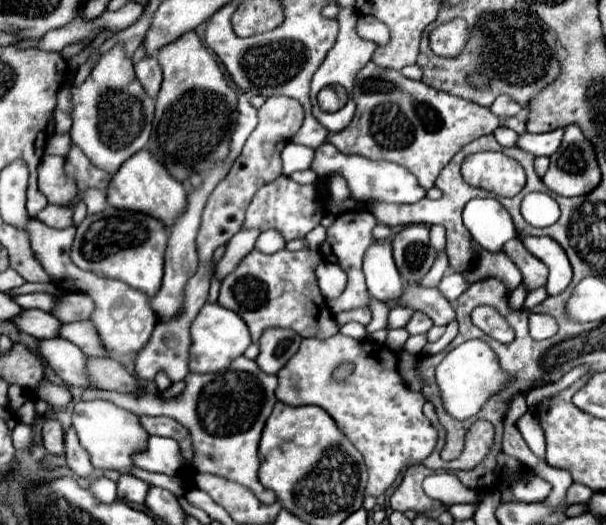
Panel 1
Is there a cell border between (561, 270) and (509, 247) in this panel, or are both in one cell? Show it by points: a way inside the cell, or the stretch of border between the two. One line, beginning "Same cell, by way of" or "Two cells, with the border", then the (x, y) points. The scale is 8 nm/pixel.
Two cells, with the border (520, 238), (520, 240), (523, 242), (523, 245), (535, 257), (537, 257), (537, 259), (540, 259), (548, 267), (548, 281), (545, 286)

